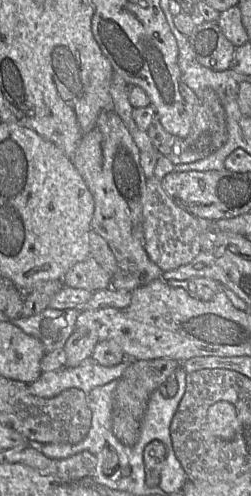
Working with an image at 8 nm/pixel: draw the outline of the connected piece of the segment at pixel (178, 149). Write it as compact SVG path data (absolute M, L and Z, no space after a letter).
M206 87L195 93L198 97L198 109L188 136L181 138L167 132L156 113L147 130L159 153L167 157L174 165L202 160L222 147L228 139L225 110L216 92L212 88Z

